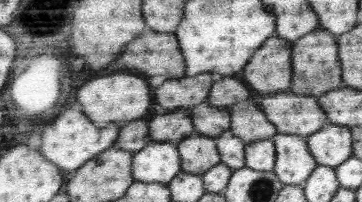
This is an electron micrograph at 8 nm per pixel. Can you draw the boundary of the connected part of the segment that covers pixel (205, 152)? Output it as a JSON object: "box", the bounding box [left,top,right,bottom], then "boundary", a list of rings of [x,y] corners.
{"box":[177,134,221,175],"boundary":[[[192,134],[177,144],[182,170],[188,174],[203,175],[221,162],[216,140],[210,136]]]}

